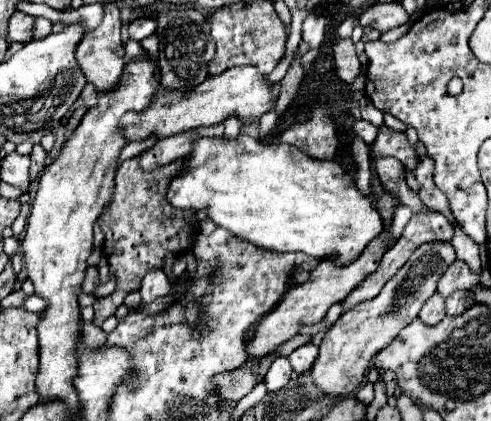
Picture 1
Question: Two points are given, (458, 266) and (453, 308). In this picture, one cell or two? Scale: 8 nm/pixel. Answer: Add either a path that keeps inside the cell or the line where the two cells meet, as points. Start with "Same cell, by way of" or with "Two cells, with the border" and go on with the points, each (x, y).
Two cells, with the border (445, 298), (452, 296), (452, 294), (456, 292), (467, 291)

